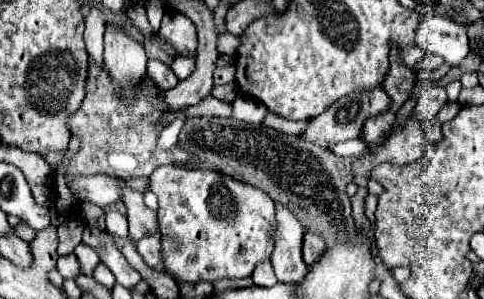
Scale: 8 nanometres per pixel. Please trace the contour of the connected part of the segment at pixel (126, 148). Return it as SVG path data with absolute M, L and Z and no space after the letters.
M91 63L89 79L87 79L87 97L79 111L71 115L69 129L73 135L81 139L81 149L71 163L67 165L67 177L71 175L97 175L105 173L119 179L135 179L135 177L149 177L157 167L167 163L189 163L191 153L179 149L177 145L169 151L157 149L159 131L155 131L155 123L163 115L163 105L157 101L161 91L155 87L151 79L143 79L135 99L135 105L125 107L119 99L117 83L107 75L103 67Z

